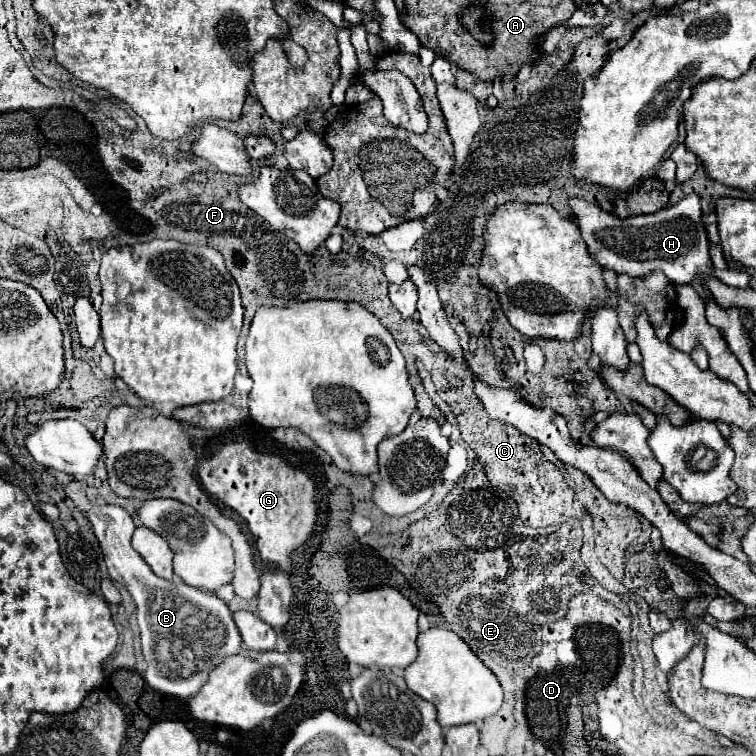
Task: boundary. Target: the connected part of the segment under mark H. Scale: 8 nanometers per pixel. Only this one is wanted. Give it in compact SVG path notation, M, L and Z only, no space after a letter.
M688 194L678 204L662 208L654 214L618 218L610 212L604 212L600 206L588 204L582 198L572 198L570 208L582 230L582 238L588 244L588 250L602 268L614 270L616 274L628 274L632 278L646 278L654 272L664 272L666 278L678 288L682 284L694 286L702 298L712 298L712 292L704 284L704 276L714 274L710 262L710 242L702 222L700 196Z

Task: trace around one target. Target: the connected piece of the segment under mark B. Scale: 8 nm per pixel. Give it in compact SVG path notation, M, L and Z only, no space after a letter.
M82 480L66 484L64 492L80 510L88 512L94 534L102 546L110 578L124 584L136 602L142 650L148 662L144 672L146 684L162 694L182 700L192 698L202 688L200 684L206 682L206 676L210 676L210 670L214 670L214 666L218 666L230 654L238 654L242 648L242 636L234 626L232 610L214 594L200 592L184 582L174 584L158 578L142 556L130 546L136 524L124 508L112 504L92 506L86 500L86 482Z

